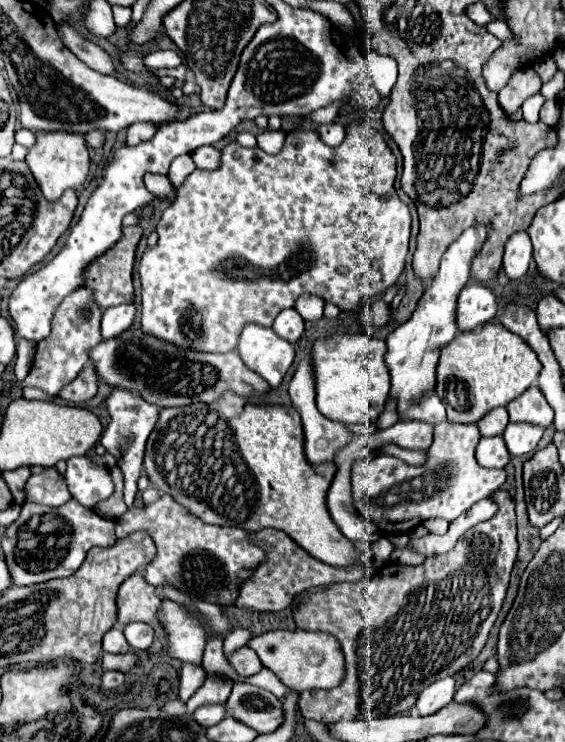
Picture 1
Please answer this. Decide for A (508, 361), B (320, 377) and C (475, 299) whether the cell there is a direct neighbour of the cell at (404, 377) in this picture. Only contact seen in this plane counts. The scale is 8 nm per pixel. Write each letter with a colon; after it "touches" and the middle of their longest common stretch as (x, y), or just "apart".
A: touches (436, 377)
B: touches (387, 367)
C: touches (455, 307)

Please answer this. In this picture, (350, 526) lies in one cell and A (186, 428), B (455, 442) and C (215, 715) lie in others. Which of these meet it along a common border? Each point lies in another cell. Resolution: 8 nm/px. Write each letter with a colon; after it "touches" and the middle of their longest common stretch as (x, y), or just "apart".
A: touches (329, 511)
B: touches (356, 506)
C: apart

